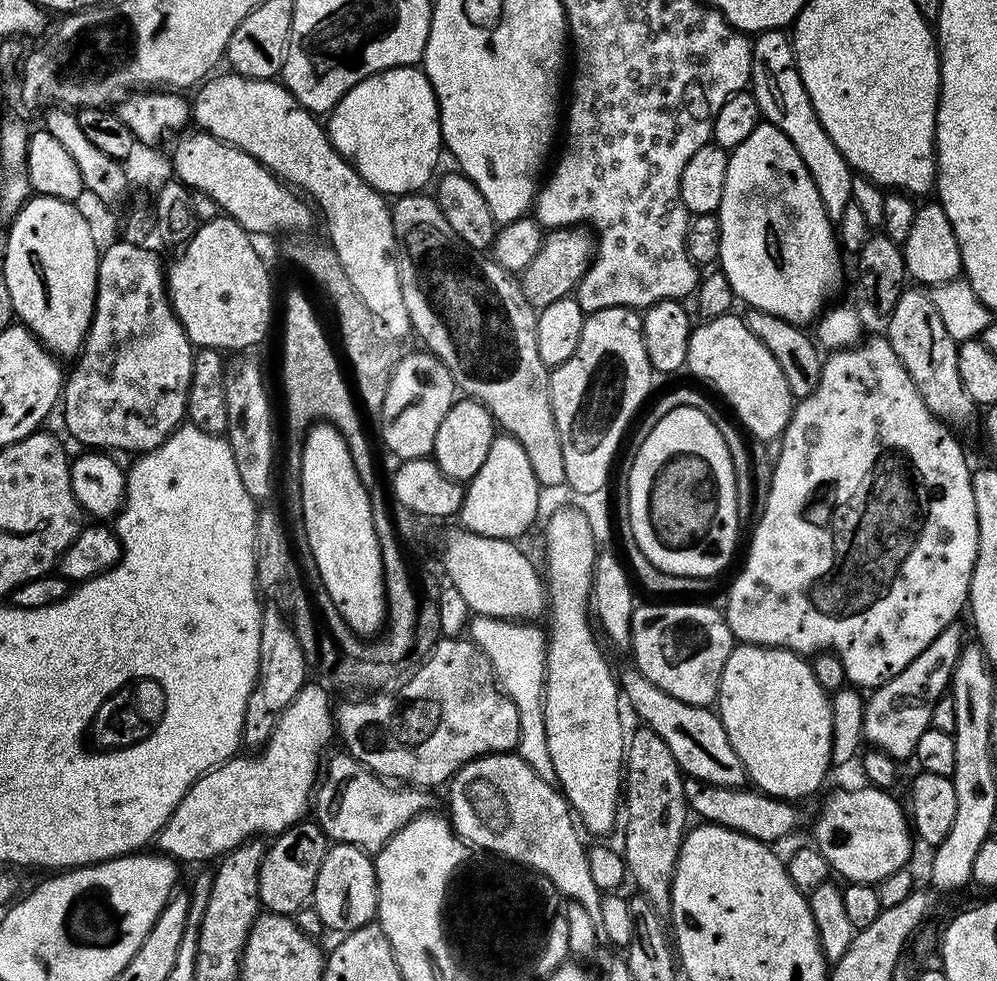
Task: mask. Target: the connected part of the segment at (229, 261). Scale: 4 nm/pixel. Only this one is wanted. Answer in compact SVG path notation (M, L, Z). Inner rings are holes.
M223 214L214 220L205 220L200 225L200 229L190 238L188 243L183 245L180 257L177 258L166 272L166 283L168 286L168 299L172 302L172 308L176 312L176 317L182 322L182 326L188 335L188 341L197 349L214 348L225 350L224 348L252 348L268 332L268 323L272 320L272 280L268 277L268 268L264 265L264 260L260 257L258 249L252 245L253 237L245 228L230 216Z

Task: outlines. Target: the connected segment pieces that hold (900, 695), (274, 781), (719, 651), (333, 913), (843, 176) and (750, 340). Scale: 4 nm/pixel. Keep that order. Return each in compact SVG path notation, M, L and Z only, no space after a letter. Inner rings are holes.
M959 623L950 625L902 674L890 678L886 684L871 689L864 703L864 738L872 748L881 748L890 754L897 762L911 761L916 755L918 738L927 728L932 727L934 705L949 691L952 675L960 652L966 643L964 632Z
M305 683L304 688L290 702L270 734L270 738L252 756L237 754L225 764L219 764L199 778L186 790L174 814L164 823L158 837L159 851L177 862L183 860L212 860L233 852L239 844L253 838L268 838L285 832L309 815L314 800L314 789L322 772L322 761L329 751L328 743L337 735L334 704L328 701L328 692L320 684Z
M641 603L633 614L630 652L636 655L635 667L654 686L687 704L708 706L719 697L722 670L733 647L732 631L719 607Z
M333 843L326 858L322 858L322 870L318 870L310 904L316 907L317 918L336 934L347 934L373 923L378 916L373 857L353 844Z
M787 31L762 32L752 40L750 91L756 97L761 117L778 130L782 130L782 134L786 134L786 138L790 138L790 142L794 142L794 150L798 150L798 158L802 158L802 162L806 162L806 170L810 170L810 178L814 178L814 186L818 186L818 194L822 194L822 202L826 206L829 216L838 218L844 213L846 206L852 203L854 173L849 168L846 158L842 158L838 146L834 146L834 142L830 142L830 134L826 134L822 122L818 122L818 114L806 94L806 86L802 86L802 78L796 69L796 55Z
M734 315L705 319L693 327L688 339L686 368L698 379L713 384L724 395L725 402L736 411L735 419L749 433L752 431L760 440L775 441L783 436L790 422L794 397L790 386L786 386L782 366L774 362L774 354L750 334L739 315Z

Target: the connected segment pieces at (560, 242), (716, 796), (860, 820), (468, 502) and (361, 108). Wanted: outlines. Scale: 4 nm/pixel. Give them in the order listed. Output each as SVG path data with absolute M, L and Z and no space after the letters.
M583 227L553 228L545 231L538 254L534 254L534 262L530 262L530 266L526 266L519 277L520 289L526 302L539 310L550 306L550 302L558 302L558 298L572 296L580 279L586 274L588 265L592 263L593 255L593 237Z
M691 778L685 779L684 786L688 806L693 815L698 814L698 818L707 823L720 824L724 828L746 833L747 836L767 844L774 844L774 841L788 835L800 820L795 805L752 788L716 787Z
M863 786L864 788L852 788L849 792L836 792L820 808L820 817L816 820L815 847L826 858L829 869L841 876L841 881L848 884L877 885L882 878L894 874L899 868L905 867L912 856L912 840L914 832L910 827L906 808L892 797L891 791L883 788Z
M500 434L490 446L490 454L486 454L482 470L478 470L478 474L467 481L464 504L460 507L458 520L474 534L515 541L535 522L536 511L540 508L540 495L542 489L534 478L526 450L522 450L513 436Z
M416 66L380 71L352 87L329 113L326 131L359 176L392 198L421 191L434 174L440 152L442 156L436 95L428 76Z

